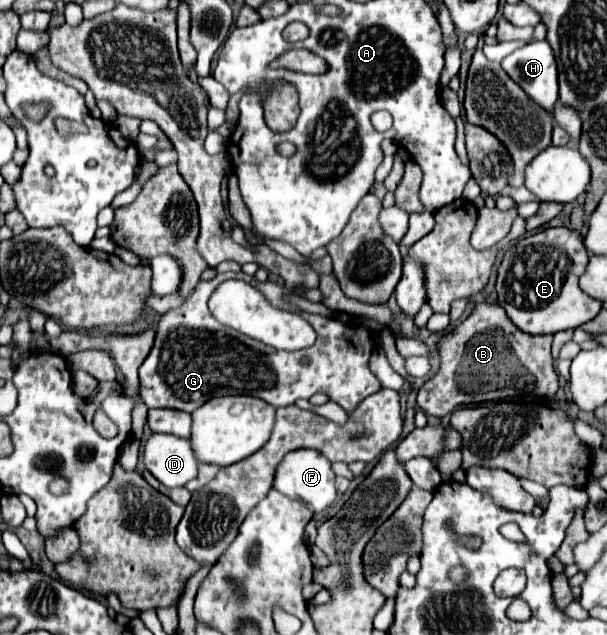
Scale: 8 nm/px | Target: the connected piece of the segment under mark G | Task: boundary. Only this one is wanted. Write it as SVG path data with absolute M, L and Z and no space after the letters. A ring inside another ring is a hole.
M225 272L217 274L209 282L201 280L195 292L187 296L183 306L163 314L157 324L155 344L139 368L139 394L147 408L175 408L183 412L195 412L211 398L239 394L257 396L273 404L275 408L283 408L293 404L297 398L309 400L313 394L323 392L341 408L345 408L347 414L351 414L363 398L383 388L377 376L369 370L371 354L377 348L375 334L363 324L361 328L355 328L355 336L349 338L349 322L303 312L303 318L307 318L307 322L311 322L317 332L315 344L299 352L281 352L259 340L239 334L237 330L223 326L221 322L215 322L215 316L209 312L207 302L215 288L229 278L241 278L249 282L251 286L267 294L267 298L275 302L275 306L303 312L287 300L291 290L285 284L273 280L259 282L255 276L247 276L245 272ZM305 358L309 360L309 364L303 364Z

